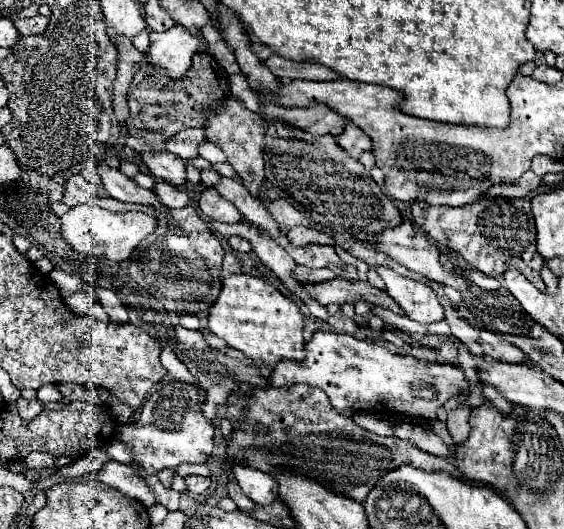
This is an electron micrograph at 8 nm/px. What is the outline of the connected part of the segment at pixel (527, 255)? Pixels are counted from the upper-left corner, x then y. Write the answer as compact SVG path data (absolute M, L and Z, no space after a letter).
M487 196L479 198L475 204L453 208L453 206L431 206L427 202L413 202L411 216L413 222L437 244L459 252L475 270L487 276L501 276L507 268L517 268L523 272L529 282L545 290L545 284L539 276L543 266L543 258L537 254L535 238L535 222L531 214L531 198L515 198L515 200L487 200Z

